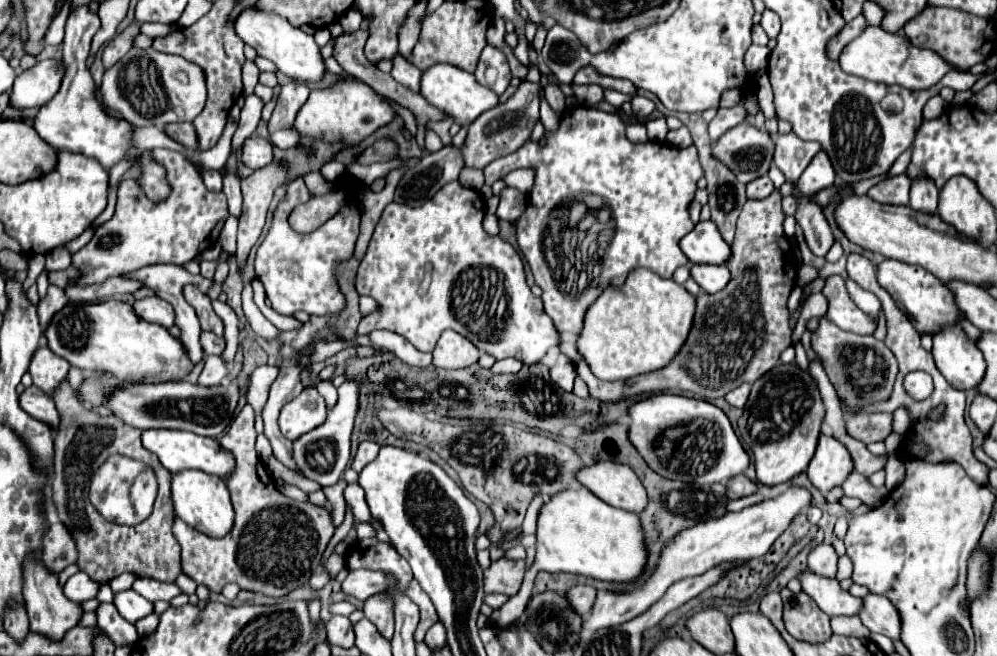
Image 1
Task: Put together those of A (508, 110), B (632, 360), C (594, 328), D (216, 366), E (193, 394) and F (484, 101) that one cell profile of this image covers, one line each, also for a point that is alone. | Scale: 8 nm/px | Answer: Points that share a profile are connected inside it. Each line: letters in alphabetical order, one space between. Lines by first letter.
A
B C
D
E
F

